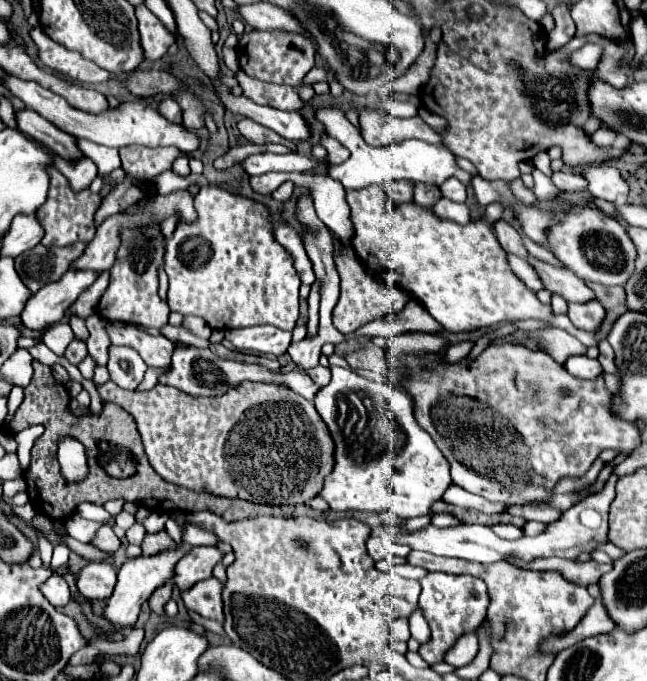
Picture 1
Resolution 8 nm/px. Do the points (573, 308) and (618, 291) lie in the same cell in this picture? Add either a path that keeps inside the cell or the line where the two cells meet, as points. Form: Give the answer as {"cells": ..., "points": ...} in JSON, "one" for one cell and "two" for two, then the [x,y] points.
{"cells":"two","points":[[592,332],[594,330],[597,330],[601,326],[601,323],[604,321],[606,315],[605,305],[595,297]]}

